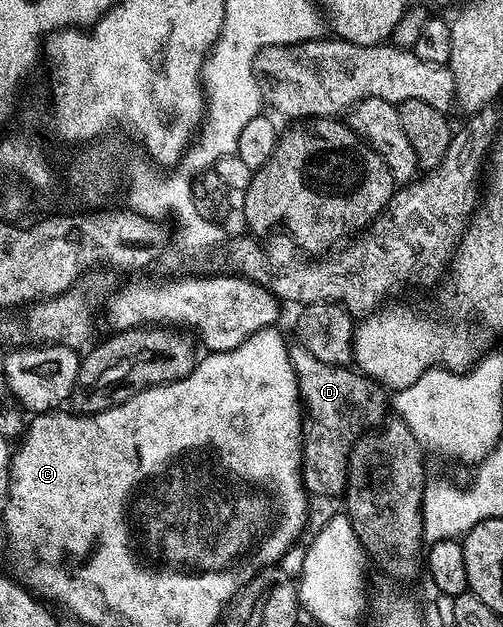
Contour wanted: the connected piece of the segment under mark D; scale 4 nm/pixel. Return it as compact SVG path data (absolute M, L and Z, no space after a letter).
M300 345L292 348L291 358L297 374L297 389L307 412L301 449L301 474L305 490L310 496L340 496L345 489L345 479L349 476L349 455L353 452L357 436L363 431L361 411L357 407L373 407L377 399L372 389L361 380L362 372L352 366L319 361Z

